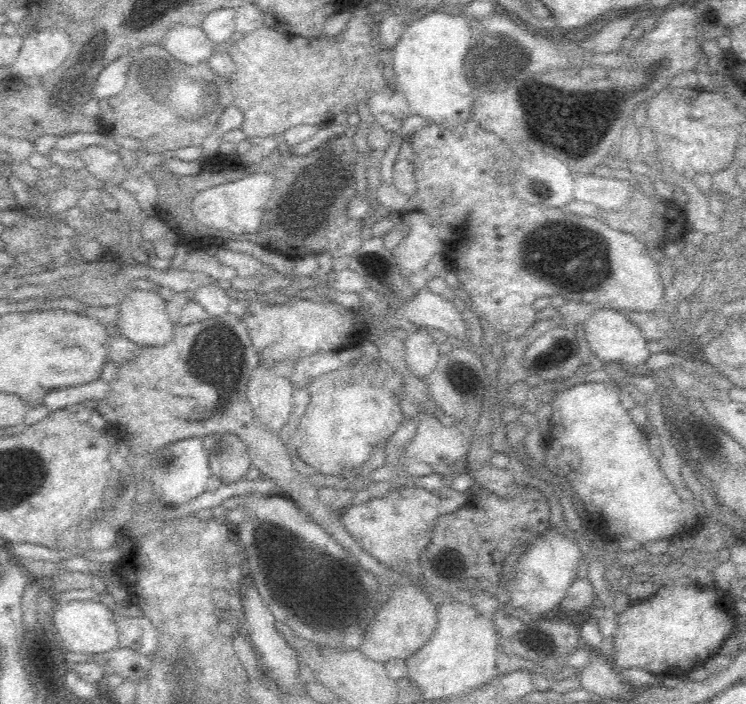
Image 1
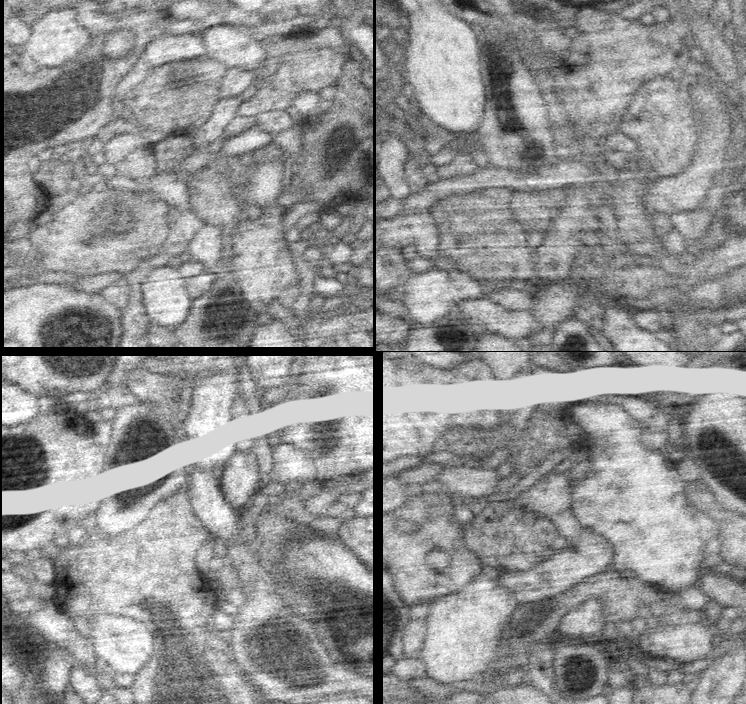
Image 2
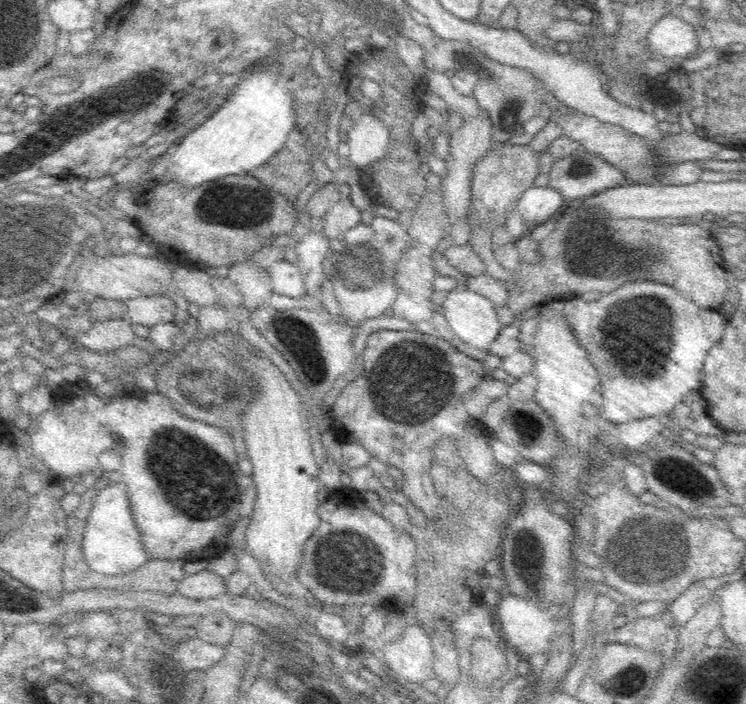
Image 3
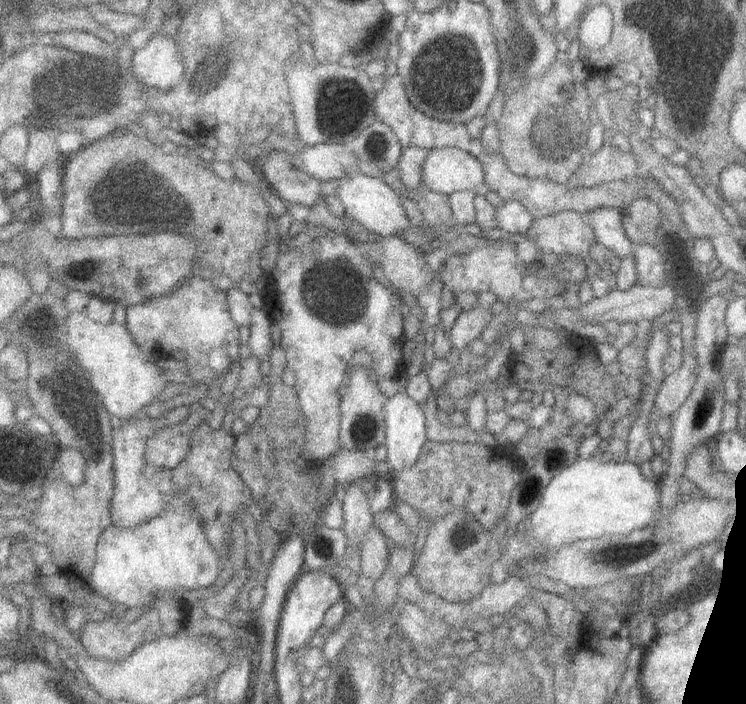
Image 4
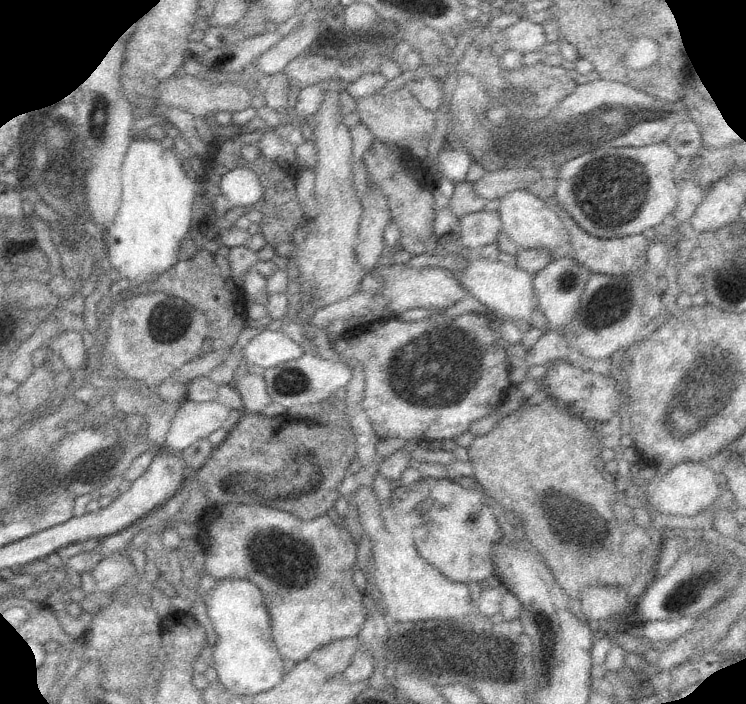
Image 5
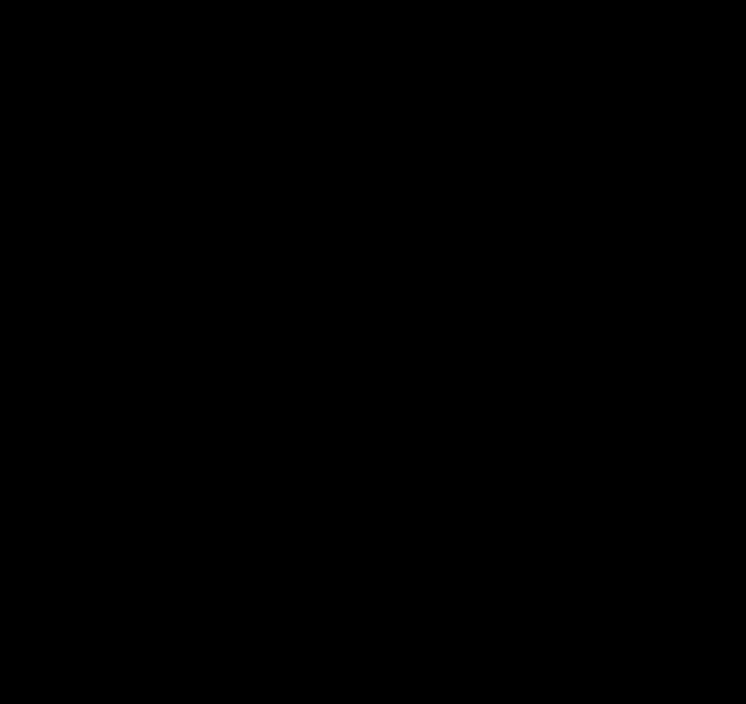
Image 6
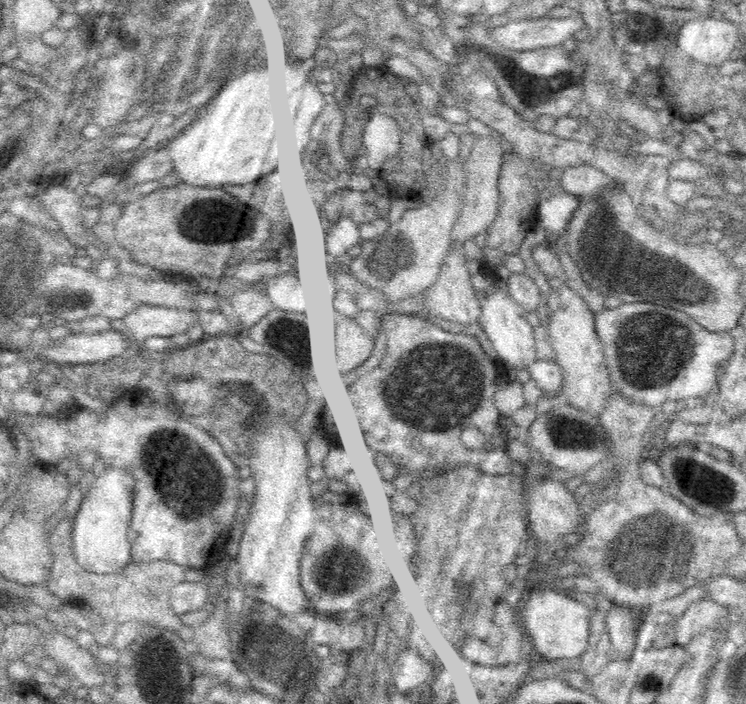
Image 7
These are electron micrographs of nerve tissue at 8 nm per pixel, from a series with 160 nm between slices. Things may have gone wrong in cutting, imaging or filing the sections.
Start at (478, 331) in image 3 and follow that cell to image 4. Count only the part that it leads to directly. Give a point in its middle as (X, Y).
(368, 201)

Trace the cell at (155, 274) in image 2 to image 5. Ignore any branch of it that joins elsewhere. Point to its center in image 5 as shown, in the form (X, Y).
(528, 220)

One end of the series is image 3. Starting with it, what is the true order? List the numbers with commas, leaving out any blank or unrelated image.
3, 7, 5, 4, 2, 1

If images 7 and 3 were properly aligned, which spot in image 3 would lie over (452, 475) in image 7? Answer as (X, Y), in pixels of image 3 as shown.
(434, 474)

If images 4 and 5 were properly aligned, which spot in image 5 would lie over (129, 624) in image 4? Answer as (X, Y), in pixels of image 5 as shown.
(187, 673)

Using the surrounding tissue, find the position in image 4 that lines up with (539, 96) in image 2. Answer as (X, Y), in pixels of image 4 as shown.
(561, 583)

